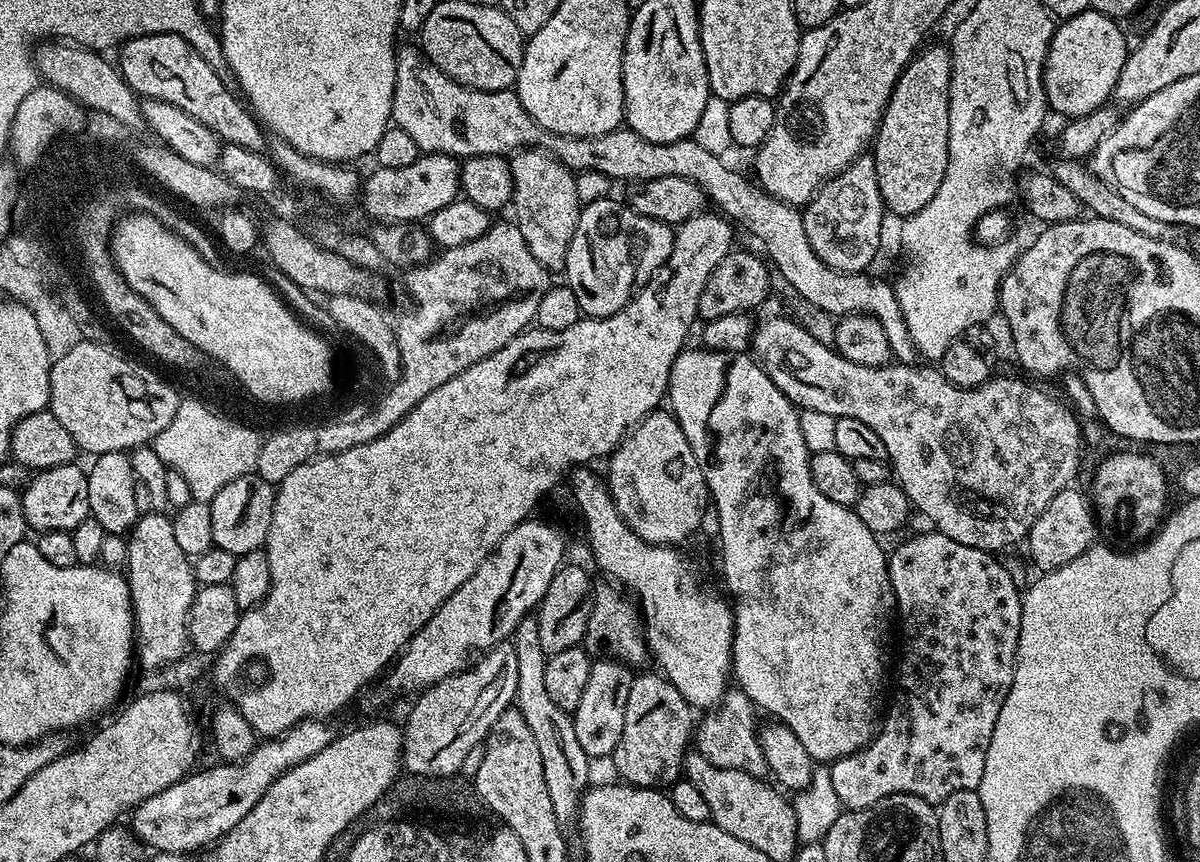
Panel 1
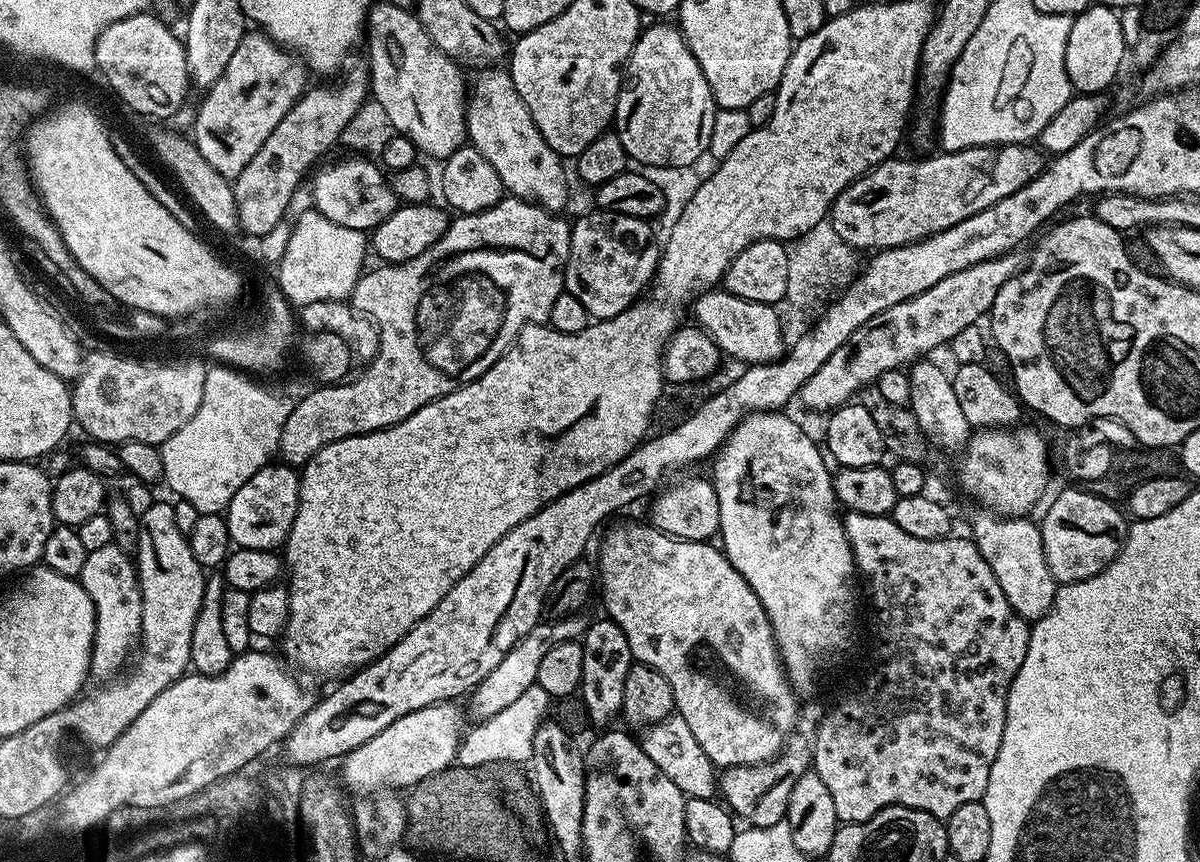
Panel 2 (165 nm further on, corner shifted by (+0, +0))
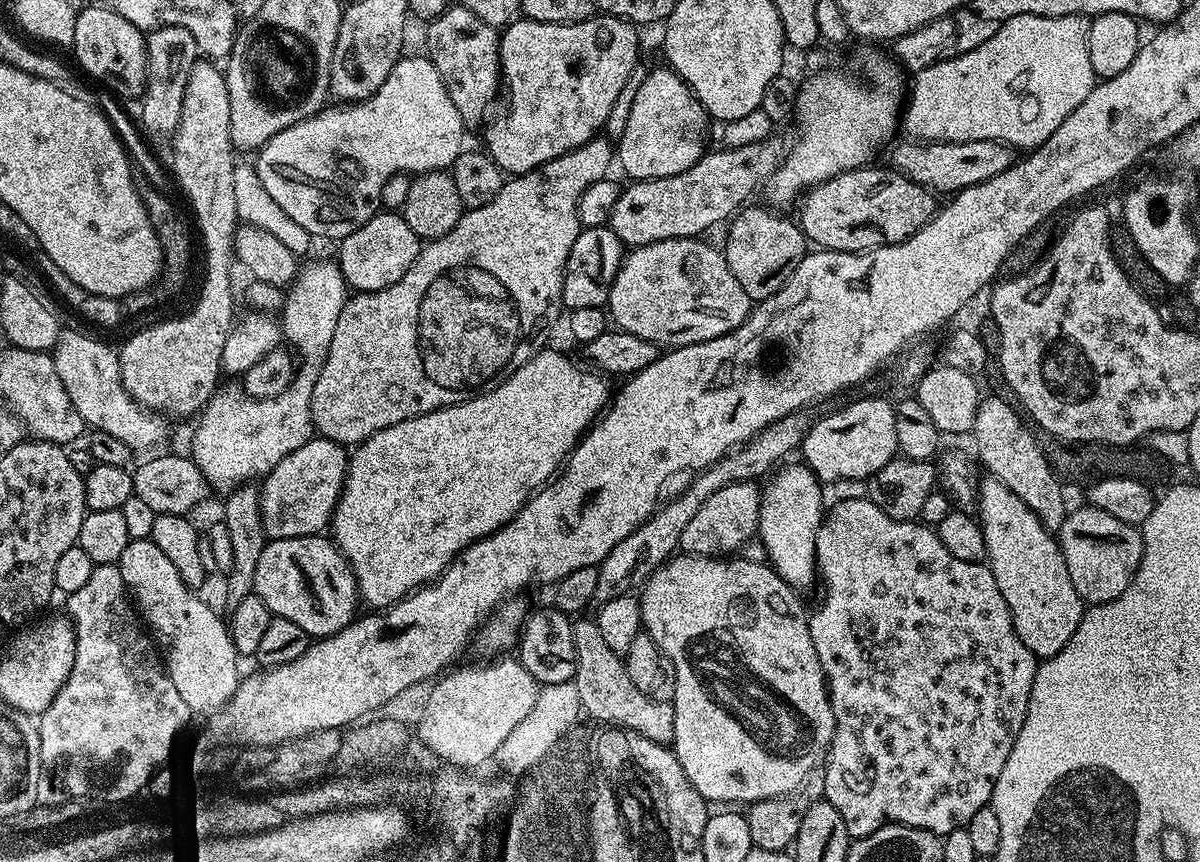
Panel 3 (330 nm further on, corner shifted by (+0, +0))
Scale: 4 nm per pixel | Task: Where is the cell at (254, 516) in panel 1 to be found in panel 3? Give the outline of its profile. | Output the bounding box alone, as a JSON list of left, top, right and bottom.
[259,435,348,540]

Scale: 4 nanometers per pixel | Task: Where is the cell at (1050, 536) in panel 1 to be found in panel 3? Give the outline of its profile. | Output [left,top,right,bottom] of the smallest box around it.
[1058,507,1144,605]

